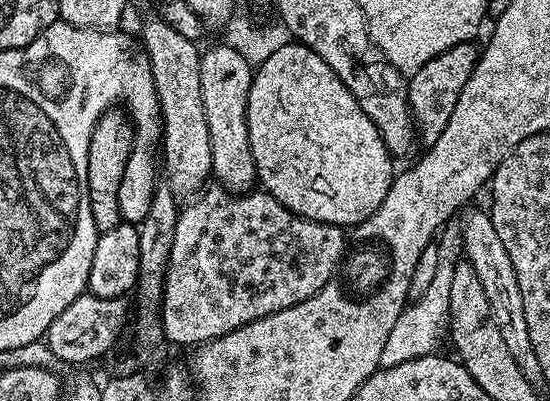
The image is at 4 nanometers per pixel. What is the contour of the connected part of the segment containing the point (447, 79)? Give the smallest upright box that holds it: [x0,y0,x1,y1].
[407,41,480,146]

